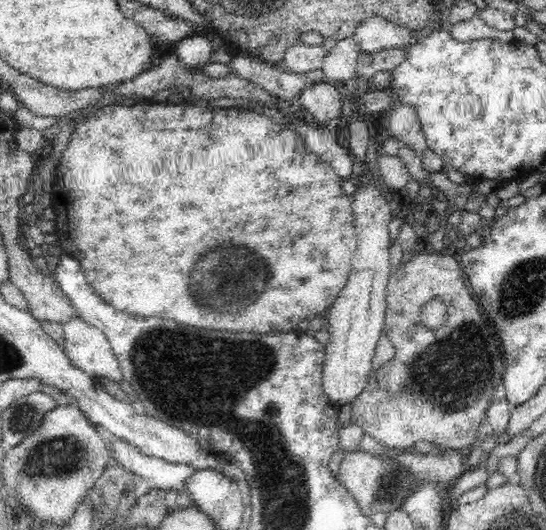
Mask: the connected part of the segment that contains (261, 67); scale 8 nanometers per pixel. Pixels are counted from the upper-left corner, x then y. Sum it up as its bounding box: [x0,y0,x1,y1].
[229,53,308,101]

